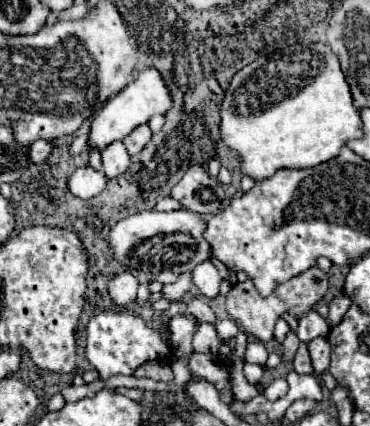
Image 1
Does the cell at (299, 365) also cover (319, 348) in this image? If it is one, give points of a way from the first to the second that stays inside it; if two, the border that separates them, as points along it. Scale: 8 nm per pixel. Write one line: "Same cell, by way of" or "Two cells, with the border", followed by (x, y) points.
Two cells, with the border (308, 344), (308, 350), (312, 361), (314, 374)

